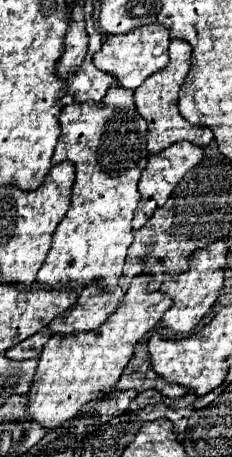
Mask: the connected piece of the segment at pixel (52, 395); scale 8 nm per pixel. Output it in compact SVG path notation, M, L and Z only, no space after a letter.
M136 276L122 300L122 306L94 332L76 332L72 336L52 336L38 360L34 380L28 396L28 418L48 430L72 420L90 402L102 400L112 390L128 360L134 354L134 346L140 338L156 328L162 314L168 310L172 300L162 292L148 292L148 276Z

